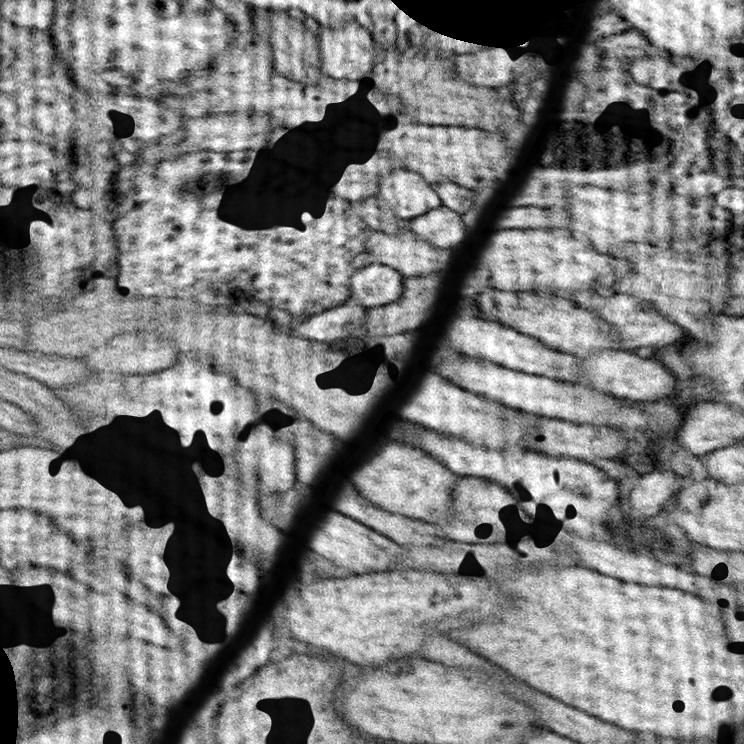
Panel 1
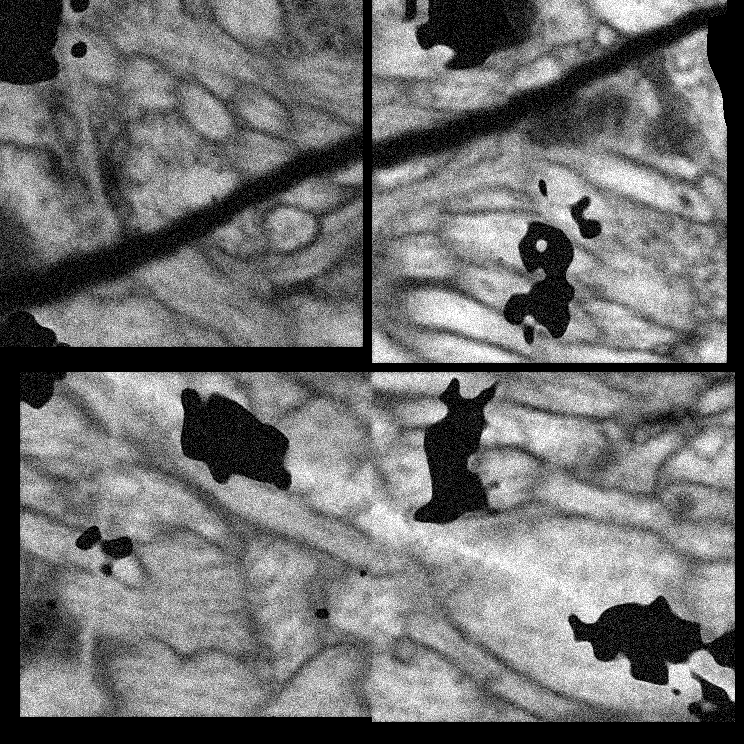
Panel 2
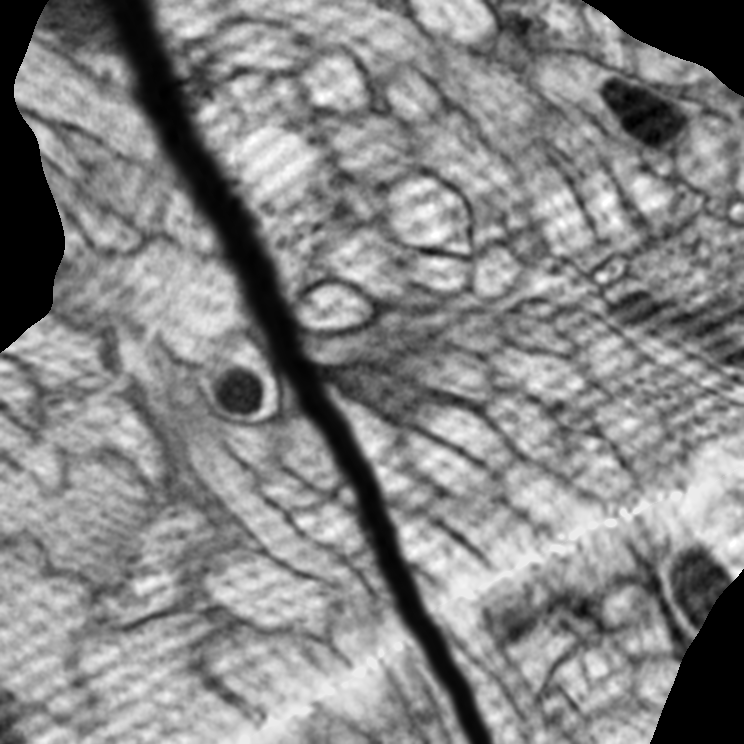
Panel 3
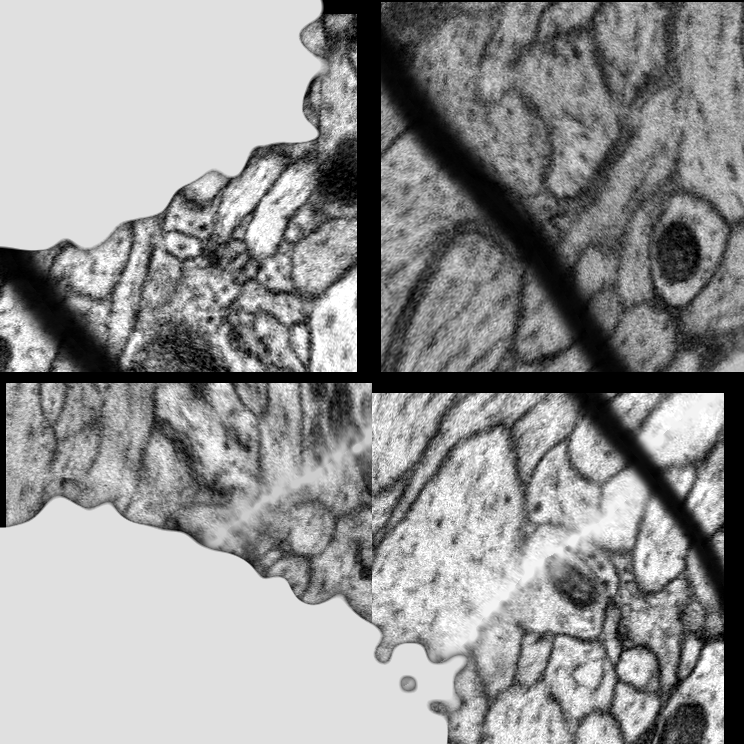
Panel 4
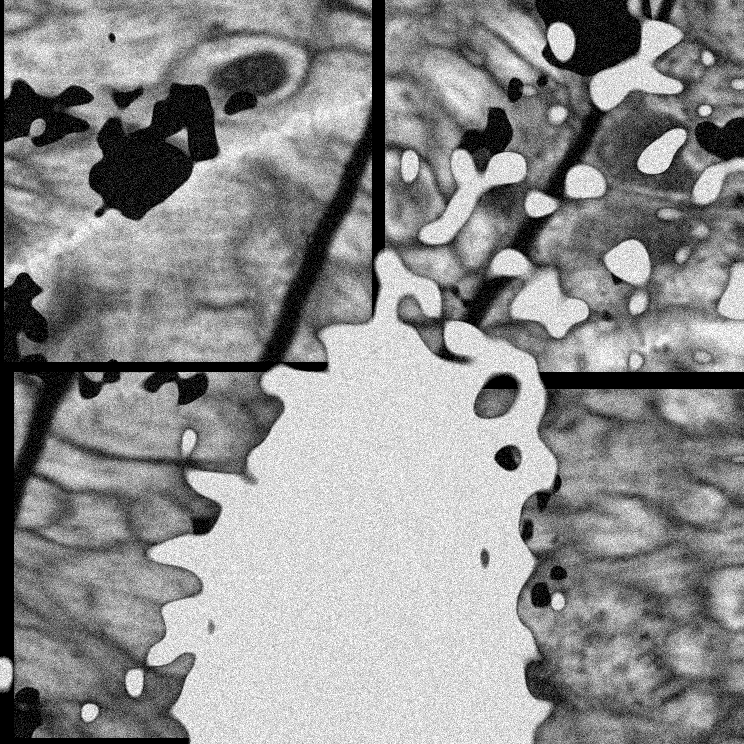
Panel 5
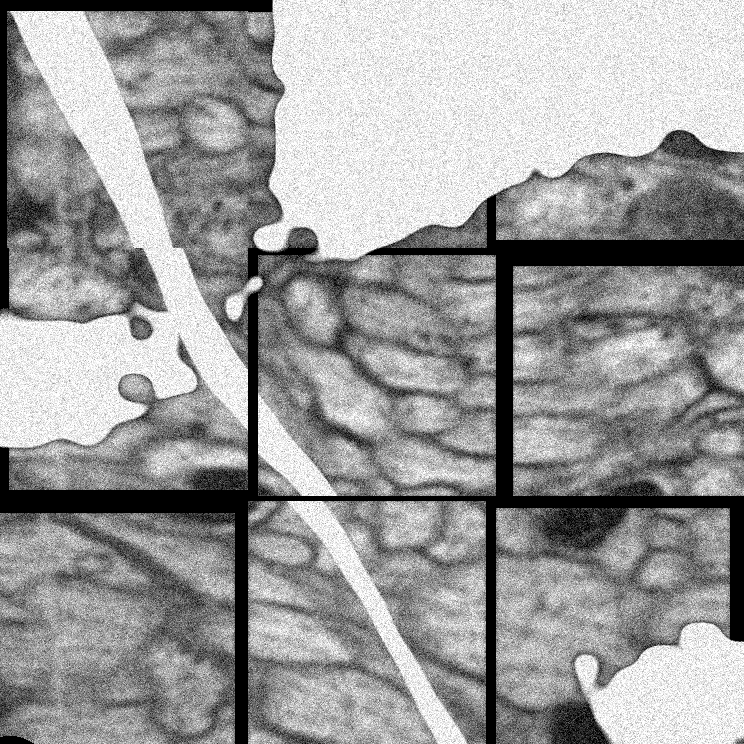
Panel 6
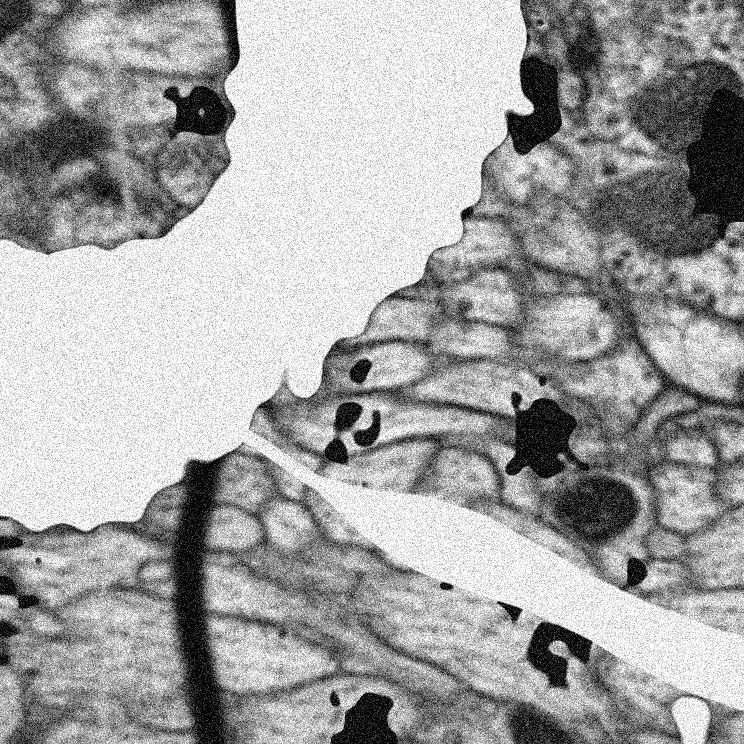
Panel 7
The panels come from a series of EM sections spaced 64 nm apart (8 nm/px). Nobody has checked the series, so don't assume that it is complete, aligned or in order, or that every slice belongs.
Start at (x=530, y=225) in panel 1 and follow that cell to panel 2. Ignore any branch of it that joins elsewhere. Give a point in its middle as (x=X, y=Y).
(x=492, y=200)

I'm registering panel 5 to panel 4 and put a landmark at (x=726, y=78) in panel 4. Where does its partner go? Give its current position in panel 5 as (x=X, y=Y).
(x=36, y=48)

